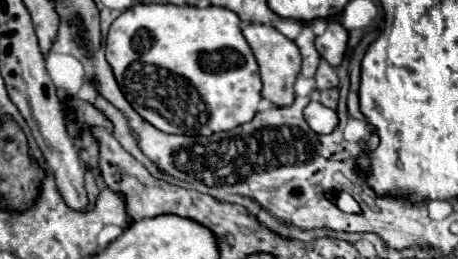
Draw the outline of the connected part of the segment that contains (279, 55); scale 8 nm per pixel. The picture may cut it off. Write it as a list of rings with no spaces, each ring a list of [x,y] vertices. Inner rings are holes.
[[[265,24],[245,26],[243,36],[249,42],[249,46],[257,58],[257,64],[259,64],[259,72],[261,72],[261,80],[263,80],[263,92],[261,92],[263,98],[271,100],[277,106],[289,106],[295,98],[293,84],[295,84],[295,78],[299,76],[302,65],[299,48],[295,46],[293,40],[283,36],[277,28],[265,26]]]

